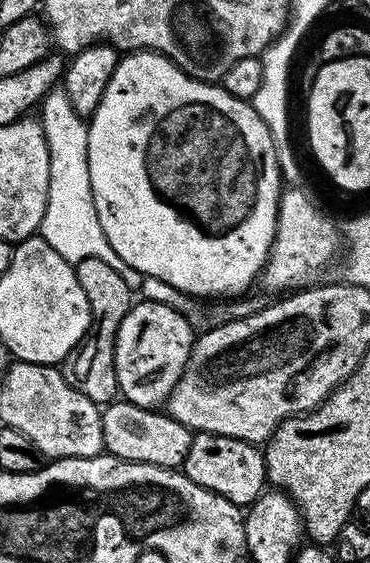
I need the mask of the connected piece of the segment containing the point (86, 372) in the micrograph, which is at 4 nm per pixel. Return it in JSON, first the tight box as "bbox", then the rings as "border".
{"bbox":[59,256,135,406],"border":[[[84,256],[76,261],[75,267],[79,286],[83,286],[83,294],[87,294],[93,320],[82,340],[65,355],[59,371],[68,384],[83,394],[83,398],[91,398],[93,404],[104,406],[119,396],[115,378],[115,334],[135,296],[133,292],[133,296],[129,293],[129,284],[121,277],[122,269],[116,263],[108,264],[101,256]]]}

